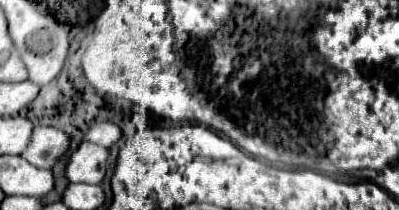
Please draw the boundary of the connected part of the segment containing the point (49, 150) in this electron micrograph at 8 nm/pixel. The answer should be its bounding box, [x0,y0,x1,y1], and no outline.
[21,126,69,168]

